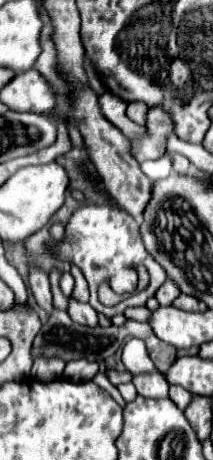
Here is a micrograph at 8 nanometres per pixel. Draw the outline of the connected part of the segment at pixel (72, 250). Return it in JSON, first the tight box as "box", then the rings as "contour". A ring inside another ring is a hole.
{"box":[58,204,166,318],"contour":[[[86,204],[82,206],[80,210],[74,212],[74,216],[70,218],[68,226],[66,226],[66,238],[62,240],[62,244],[58,246],[58,256],[62,260],[68,260],[70,264],[76,264],[84,278],[88,280],[88,286],[90,286],[90,306],[104,314],[106,318],[112,318],[116,314],[122,314],[126,308],[130,306],[144,306],[144,300],[152,298],[154,292],[156,292],[156,286],[164,284],[166,276],[164,276],[164,268],[160,268],[156,264],[156,260],[146,252],[142,240],[140,240],[140,230],[138,230],[138,224],[132,216],[128,216],[126,212],[118,210],[118,208],[108,208],[108,206],[94,206],[94,204]],[[132,264],[144,264],[148,268],[148,274],[150,274],[150,284],[146,290],[142,292],[136,292],[136,272],[130,268]],[[108,280],[112,290],[118,292],[118,294],[132,294],[130,296],[130,302],[120,302],[116,306],[102,306],[100,300],[98,300],[98,286]],[[106,308],[110,308],[110,312],[106,314]]]}

